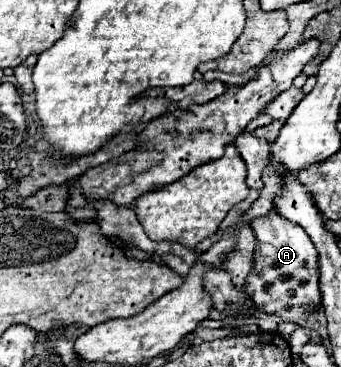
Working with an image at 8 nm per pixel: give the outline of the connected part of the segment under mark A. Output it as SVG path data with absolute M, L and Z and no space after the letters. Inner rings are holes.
M275 210L267 218L259 218L253 224L253 232L257 238L253 268L247 274L245 292L259 308L267 314L277 314L285 322L293 324L309 324L313 322L313 314L321 308L321 292L319 292L319 254L313 246L307 232L285 218L281 218Z

